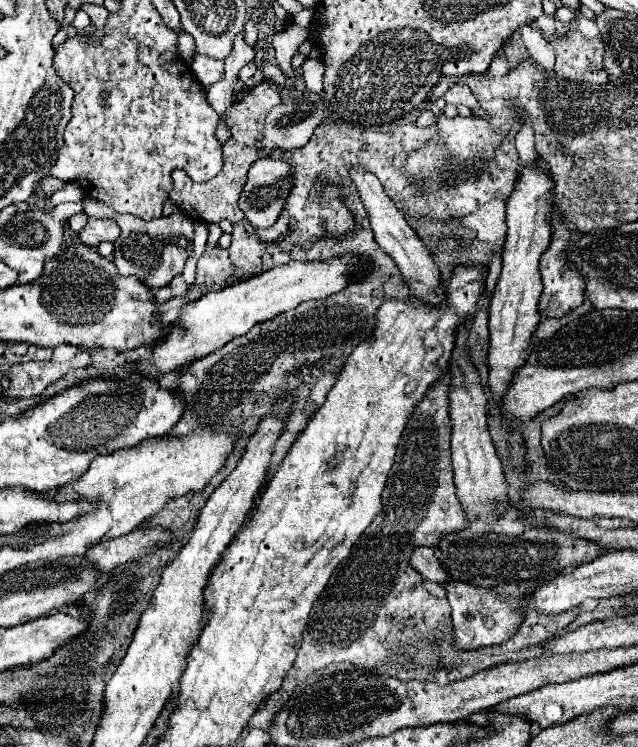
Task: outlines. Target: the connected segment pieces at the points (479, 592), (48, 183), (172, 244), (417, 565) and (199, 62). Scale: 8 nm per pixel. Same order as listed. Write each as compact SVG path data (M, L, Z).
M450 581L444 585L446 597L452 607L452 629L454 629L454 643L452 647L456 651L470 651L470 649L480 649L488 645L502 645L520 629L520 621L524 621L524 609L516 605L528 589L536 589L540 581L526 581L526 583L516 583L516 585L498 585L496 589L480 589L468 583L456 583Z
M44 177L44 181L40 181L40 187L42 187L42 191L44 191L46 195L52 195L54 191L62 189L64 185L66 185L66 181L56 179L56 177Z
M174 211L170 217L152 221L142 221L134 215L118 215L116 221L122 229L114 249L114 263L120 275L136 275L144 285L160 289L170 285L170 281L184 271L186 259L194 249L194 221L188 215Z
M416 547L412 557L412 567L430 583L438 583L444 585L444 581L450 581L448 573L444 573L444 567L440 565L440 561L436 559L434 551L430 547Z
M196 55L192 61L192 69L204 87L220 81L220 77L224 75L224 63L206 55Z

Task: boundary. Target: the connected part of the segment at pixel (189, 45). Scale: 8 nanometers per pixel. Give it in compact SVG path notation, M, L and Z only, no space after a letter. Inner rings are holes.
M180 33L180 39L178 39L178 51L180 51L180 55L182 55L182 59L184 59L186 63L192 61L192 59L190 59L190 55L192 55L192 51L194 51L192 35L188 35L188 33Z

